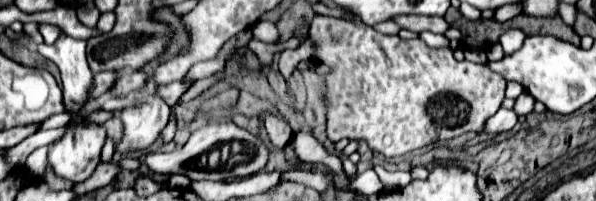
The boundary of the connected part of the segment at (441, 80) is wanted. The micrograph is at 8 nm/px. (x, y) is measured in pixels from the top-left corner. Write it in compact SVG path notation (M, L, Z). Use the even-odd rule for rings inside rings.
M316 16L312 26L310 26L310 34L308 34L318 50L316 50L316 58L324 64L328 64L332 68L332 72L326 76L326 86L328 86L328 94L326 94L326 102L328 102L328 138L330 140L364 140L374 152L380 152L384 154L388 160L396 160L396 158L402 158L418 148L424 148L424 146L430 146L434 142L440 142L440 140L452 140L460 134L466 134L466 132L476 132L476 134L482 134L484 132L484 126L486 126L486 120L490 116L494 116L494 112L498 112L498 108L502 106L504 102L504 92L506 92L506 80L502 76L498 76L496 72L492 72L486 64L472 64L468 60L462 60L458 62L454 56L452 56L452 50L450 48L430 48L426 46L420 38L416 40L408 40L408 42L402 42L398 36L386 36L386 34L380 34L376 32L374 28L362 24L356 16L352 22L346 22L346 20L338 20L338 18L328 18L328 16Z

